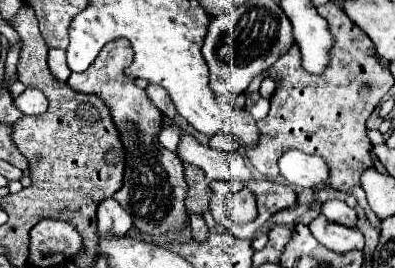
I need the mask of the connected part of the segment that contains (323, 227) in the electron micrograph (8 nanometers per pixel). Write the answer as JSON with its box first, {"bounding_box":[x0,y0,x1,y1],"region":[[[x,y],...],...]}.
{"bounding_box":[310,214,364,252],"region":[[[318,214],[310,222],[310,232],[322,246],[334,252],[350,252],[364,248],[364,236],[356,228],[346,228],[342,224],[330,222],[322,214]]]}

